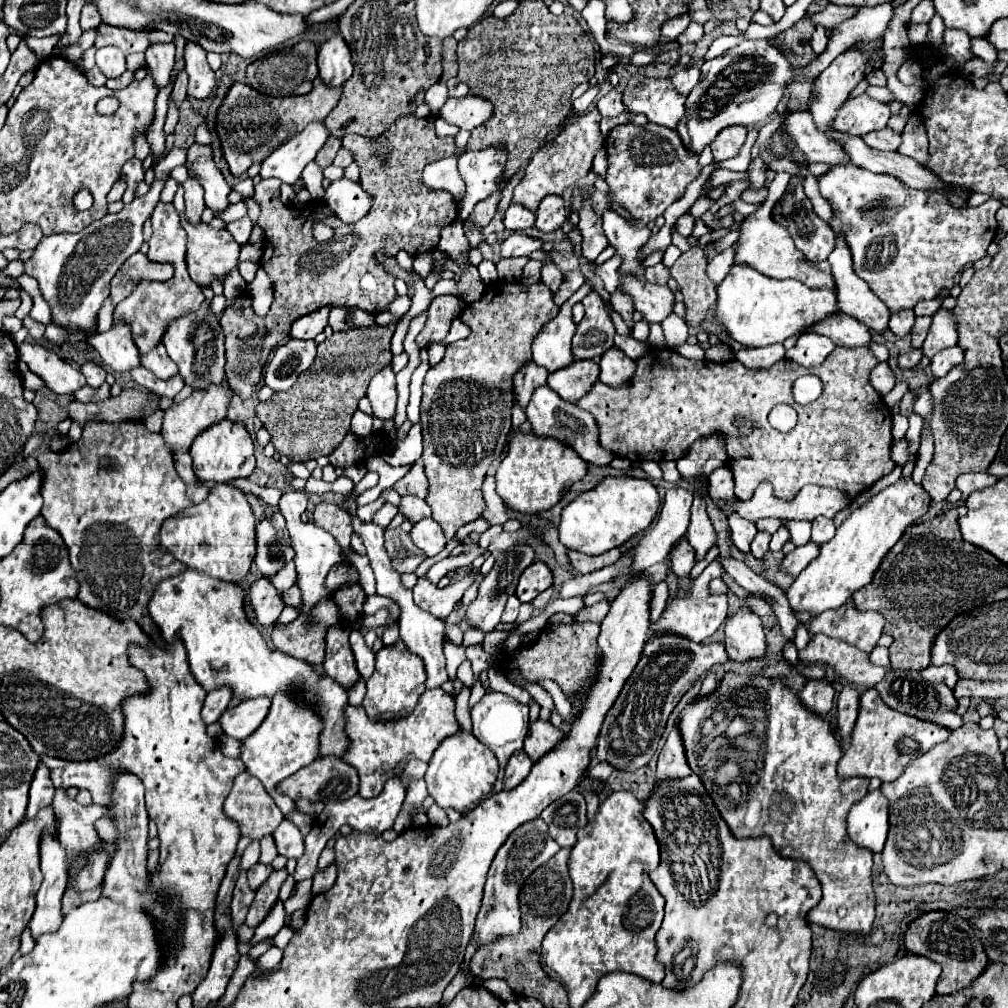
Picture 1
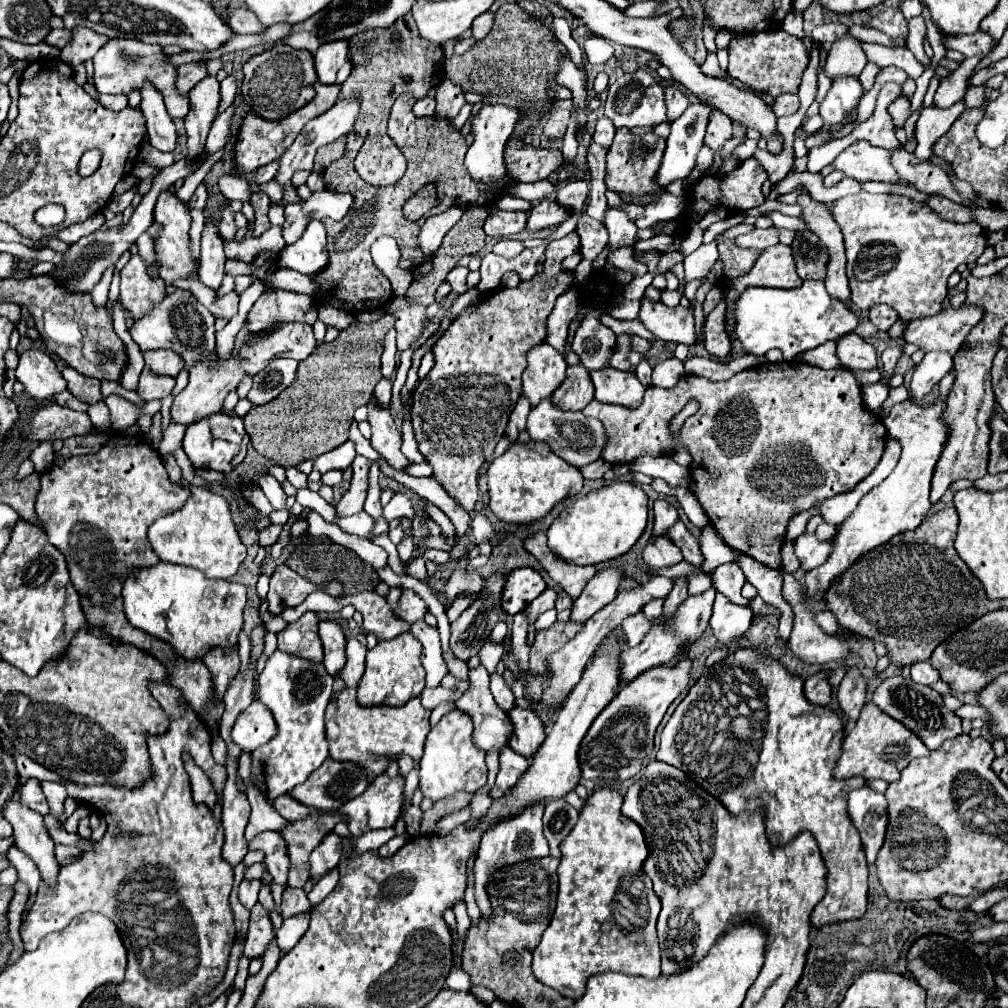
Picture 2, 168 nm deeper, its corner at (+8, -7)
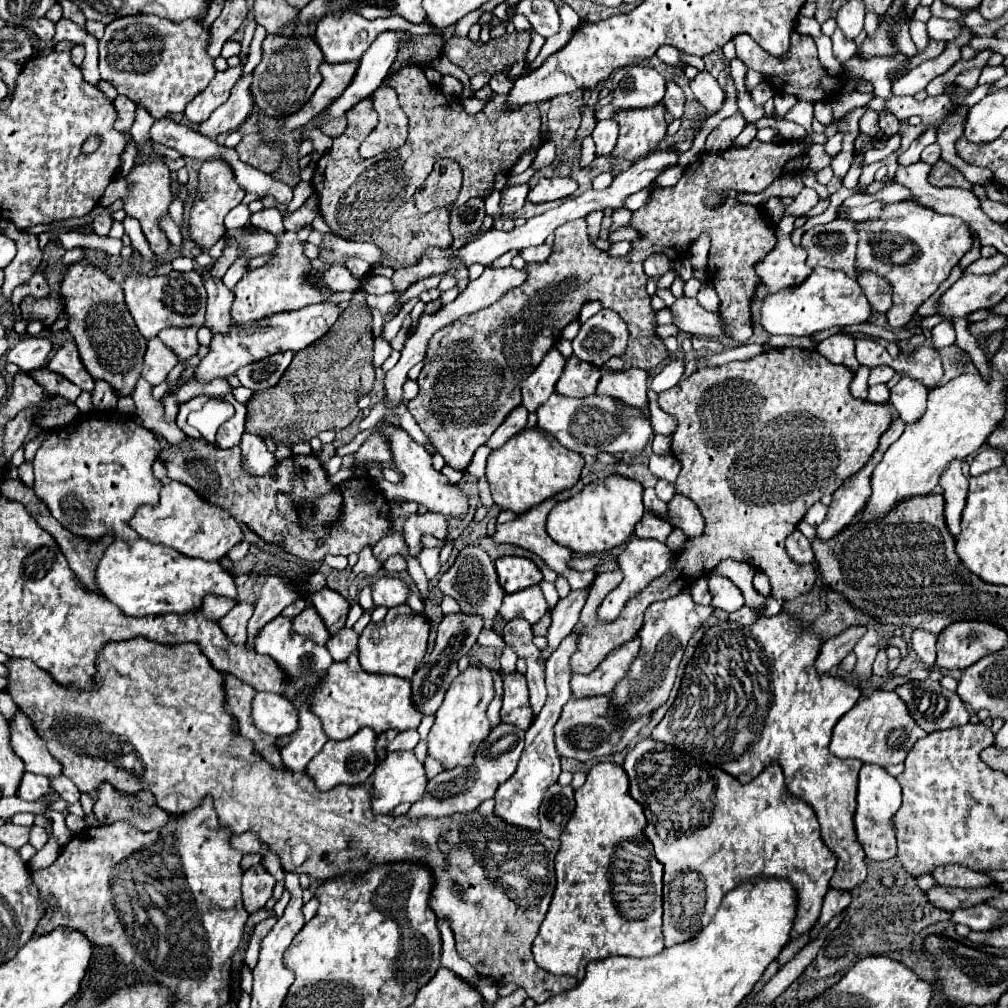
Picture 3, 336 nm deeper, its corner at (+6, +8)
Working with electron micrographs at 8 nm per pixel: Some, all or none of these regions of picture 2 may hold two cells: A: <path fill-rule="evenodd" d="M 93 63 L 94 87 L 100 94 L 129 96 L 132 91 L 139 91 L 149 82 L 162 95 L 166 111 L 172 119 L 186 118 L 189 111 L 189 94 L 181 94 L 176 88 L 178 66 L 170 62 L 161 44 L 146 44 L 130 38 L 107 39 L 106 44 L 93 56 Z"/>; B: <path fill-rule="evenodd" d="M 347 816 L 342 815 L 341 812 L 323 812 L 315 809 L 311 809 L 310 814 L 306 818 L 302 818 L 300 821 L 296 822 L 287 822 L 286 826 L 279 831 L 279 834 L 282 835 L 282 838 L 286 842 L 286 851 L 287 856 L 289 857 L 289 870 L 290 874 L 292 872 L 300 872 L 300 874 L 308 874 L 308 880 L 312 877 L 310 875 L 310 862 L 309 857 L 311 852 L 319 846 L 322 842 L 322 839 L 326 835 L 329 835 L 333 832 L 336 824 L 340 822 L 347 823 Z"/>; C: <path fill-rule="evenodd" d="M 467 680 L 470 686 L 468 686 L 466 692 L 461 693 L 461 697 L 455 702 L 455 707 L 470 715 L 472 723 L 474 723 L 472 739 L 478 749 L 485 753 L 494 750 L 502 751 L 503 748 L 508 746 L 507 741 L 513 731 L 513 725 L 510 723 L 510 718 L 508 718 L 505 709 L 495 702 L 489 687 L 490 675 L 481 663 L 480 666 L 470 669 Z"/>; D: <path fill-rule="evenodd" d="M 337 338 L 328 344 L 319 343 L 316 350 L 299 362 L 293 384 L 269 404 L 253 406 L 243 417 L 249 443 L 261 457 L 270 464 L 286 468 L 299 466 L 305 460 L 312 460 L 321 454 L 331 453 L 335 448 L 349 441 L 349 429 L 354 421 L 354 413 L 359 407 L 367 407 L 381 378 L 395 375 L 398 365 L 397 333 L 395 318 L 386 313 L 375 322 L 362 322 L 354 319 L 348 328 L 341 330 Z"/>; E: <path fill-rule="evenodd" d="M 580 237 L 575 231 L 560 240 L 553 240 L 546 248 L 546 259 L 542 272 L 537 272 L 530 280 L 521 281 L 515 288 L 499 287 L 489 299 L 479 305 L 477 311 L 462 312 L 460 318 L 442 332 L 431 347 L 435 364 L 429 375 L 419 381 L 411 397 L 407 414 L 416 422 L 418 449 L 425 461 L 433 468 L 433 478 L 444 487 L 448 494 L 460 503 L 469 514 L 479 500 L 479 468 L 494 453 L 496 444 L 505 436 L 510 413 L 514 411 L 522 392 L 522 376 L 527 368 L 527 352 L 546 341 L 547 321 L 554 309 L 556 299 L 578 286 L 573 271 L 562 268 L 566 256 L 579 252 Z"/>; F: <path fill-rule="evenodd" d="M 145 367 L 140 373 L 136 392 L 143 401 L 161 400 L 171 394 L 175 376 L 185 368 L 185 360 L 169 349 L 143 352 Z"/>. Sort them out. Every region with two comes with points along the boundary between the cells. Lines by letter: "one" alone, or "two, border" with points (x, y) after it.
A: one
B: one
C: one
D: two, border (394, 329), (391, 328), (383, 338), (380, 355), (380, 372), (383, 377)
E: one
F: two, border (145, 367), (149, 367), (159, 374), (173, 377)

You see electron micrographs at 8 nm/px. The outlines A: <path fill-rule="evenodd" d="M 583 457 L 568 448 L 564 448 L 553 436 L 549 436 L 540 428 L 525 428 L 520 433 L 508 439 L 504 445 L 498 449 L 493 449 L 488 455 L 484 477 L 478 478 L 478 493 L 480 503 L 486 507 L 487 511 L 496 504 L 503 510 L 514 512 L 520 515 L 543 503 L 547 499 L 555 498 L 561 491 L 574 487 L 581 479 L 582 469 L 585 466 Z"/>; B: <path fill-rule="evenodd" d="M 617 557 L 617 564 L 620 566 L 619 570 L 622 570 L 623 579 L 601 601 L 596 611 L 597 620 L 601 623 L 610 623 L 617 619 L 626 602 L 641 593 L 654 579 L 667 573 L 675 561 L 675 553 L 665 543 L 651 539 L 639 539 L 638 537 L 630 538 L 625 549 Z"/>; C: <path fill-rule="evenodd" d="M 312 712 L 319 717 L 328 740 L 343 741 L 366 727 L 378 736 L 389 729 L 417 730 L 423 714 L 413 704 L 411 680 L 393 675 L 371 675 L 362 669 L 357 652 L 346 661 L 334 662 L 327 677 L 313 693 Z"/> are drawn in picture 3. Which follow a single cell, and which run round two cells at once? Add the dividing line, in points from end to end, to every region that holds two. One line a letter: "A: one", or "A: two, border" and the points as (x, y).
A: two, border (485, 475), (489, 489), (494, 503)
B: one
C: one

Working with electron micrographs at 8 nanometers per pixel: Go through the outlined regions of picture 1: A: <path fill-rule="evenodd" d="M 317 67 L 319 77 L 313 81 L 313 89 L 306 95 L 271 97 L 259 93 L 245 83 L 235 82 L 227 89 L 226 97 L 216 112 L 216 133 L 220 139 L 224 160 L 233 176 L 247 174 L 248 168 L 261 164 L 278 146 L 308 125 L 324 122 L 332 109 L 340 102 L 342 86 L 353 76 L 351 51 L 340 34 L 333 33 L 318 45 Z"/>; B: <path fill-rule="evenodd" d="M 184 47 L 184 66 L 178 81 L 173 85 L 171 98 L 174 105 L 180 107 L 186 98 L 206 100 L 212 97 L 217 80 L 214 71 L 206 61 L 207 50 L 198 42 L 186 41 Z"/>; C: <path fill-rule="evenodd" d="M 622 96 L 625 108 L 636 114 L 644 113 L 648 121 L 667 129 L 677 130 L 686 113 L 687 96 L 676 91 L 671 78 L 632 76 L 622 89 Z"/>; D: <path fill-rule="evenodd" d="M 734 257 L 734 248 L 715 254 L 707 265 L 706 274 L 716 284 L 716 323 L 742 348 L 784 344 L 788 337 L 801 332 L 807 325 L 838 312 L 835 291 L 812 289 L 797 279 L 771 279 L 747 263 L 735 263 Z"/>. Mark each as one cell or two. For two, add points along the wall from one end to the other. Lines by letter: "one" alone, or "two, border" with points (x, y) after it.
A: two, border (319, 77), (327, 87), (341, 88)
B: two, border (183, 70), (187, 76), (187, 97)
C: one
D: two, border (735, 263), (726, 274), (716, 284)

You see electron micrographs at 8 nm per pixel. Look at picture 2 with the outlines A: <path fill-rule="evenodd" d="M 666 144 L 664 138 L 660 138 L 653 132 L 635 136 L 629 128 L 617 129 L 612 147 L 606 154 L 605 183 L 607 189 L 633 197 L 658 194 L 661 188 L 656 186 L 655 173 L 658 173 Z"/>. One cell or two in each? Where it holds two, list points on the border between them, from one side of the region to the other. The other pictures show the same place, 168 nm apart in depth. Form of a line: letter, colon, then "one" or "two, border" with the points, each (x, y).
A: one

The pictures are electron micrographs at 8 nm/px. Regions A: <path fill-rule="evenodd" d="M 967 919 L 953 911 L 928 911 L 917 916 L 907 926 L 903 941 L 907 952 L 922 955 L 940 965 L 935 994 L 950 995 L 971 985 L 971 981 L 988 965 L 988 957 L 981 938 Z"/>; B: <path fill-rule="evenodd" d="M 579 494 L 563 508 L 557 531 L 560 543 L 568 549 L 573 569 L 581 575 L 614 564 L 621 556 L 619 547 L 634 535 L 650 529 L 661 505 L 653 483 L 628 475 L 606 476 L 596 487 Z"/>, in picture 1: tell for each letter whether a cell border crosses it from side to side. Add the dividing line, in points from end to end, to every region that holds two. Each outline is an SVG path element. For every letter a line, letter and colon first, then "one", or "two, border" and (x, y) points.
A: one
B: two, border (618, 548), (615, 546), (600, 554), (586, 554), (578, 550), (568, 550)

